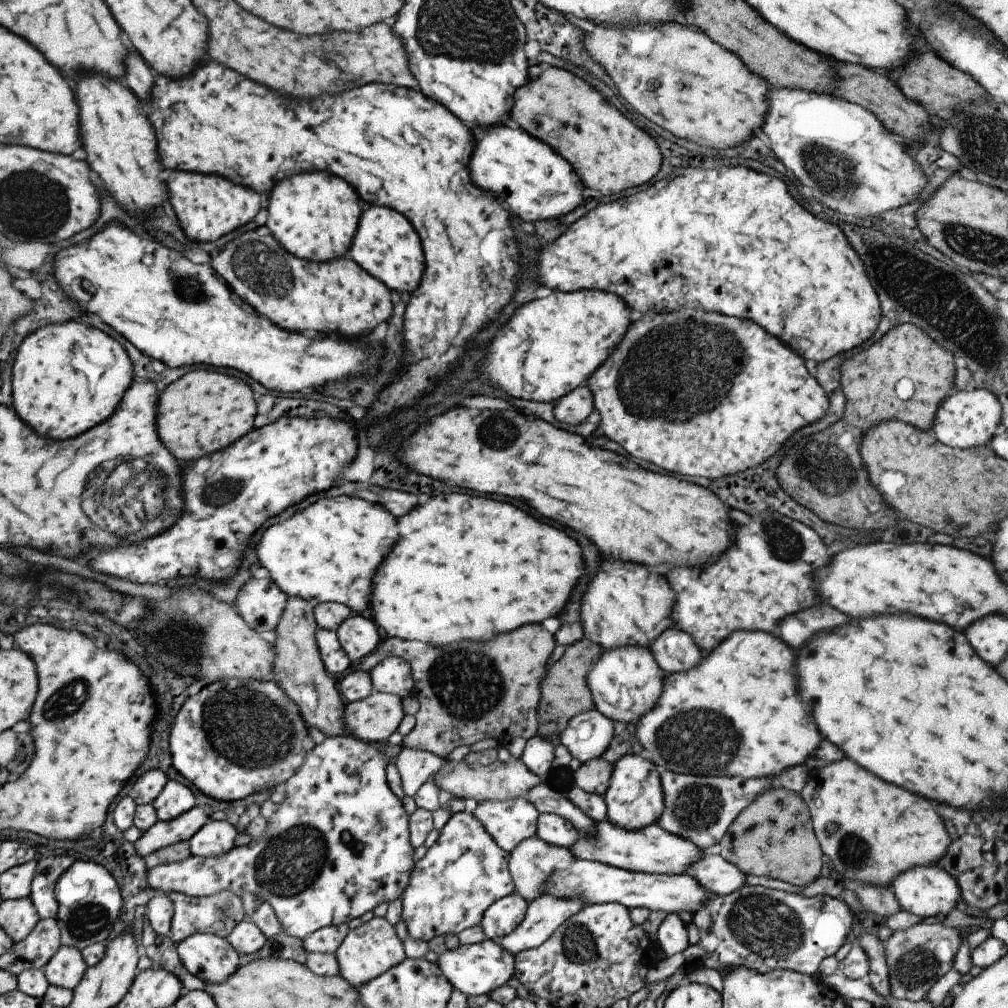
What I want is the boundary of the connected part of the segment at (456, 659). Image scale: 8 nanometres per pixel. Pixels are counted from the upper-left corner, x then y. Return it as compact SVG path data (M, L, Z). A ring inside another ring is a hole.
M525 624L487 642L453 642L439 648L421 641L382 637L375 650L353 668L368 673L384 658L403 658L410 666L413 680L410 696L419 702L419 712L415 728L402 736L401 748L427 751L445 759L453 748L462 744L469 746L485 738L503 741L514 736L528 739L536 735L539 686L555 645L552 634L539 624Z

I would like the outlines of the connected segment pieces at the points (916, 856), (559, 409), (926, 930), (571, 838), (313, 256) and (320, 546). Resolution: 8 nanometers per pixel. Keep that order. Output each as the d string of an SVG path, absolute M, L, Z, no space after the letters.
M845 758L811 773L798 794L807 806L821 852L829 858L833 870L841 876L840 879L849 882L889 887L897 874L911 870L913 866L936 865L951 844L943 821L929 800L919 798L899 786L887 784Z
M578 386L556 400L553 406L553 416L557 422L581 424L593 411L593 398L589 386Z
M920 922L905 930L892 932L884 940L885 962L889 974L890 998L911 1000L923 999L929 988L952 967L953 955L959 942L965 939L963 931L943 926L942 923Z
M539 813L535 828L535 837L551 846L571 848L578 837L570 822L555 813Z
M326 172L296 174L279 180L267 195L267 222L271 236L297 258L329 262L345 257L355 236L361 208L356 192L342 178Z
M348 495L328 497L265 528L255 544L255 556L287 597L303 598L312 606L333 601L344 604L355 615L366 616L369 580L391 548L393 540L387 530L393 522L393 516L373 500Z

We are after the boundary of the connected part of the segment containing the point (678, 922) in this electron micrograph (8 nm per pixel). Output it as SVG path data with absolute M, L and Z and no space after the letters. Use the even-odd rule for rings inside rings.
M667 913L665 918L660 922L656 931L655 947L663 950L666 956L672 956L677 952L683 952L687 948L687 924L679 918L678 913Z

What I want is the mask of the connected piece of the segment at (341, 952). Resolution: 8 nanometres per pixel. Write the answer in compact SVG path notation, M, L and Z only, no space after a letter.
M372 917L356 928L349 929L334 955L338 966L338 975L355 988L363 986L365 982L377 978L389 968L393 968L405 960L402 940L396 935L394 926L391 926L385 917Z

